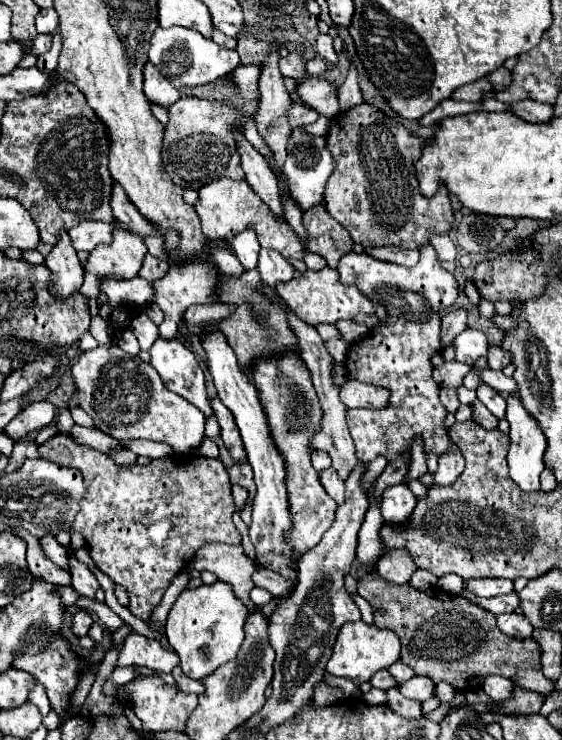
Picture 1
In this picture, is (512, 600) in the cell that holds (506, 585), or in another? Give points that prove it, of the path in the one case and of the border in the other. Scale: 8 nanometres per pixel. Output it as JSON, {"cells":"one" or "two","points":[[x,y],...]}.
{"cells":"two","points":[[465,588],[469,589],[469,592],[474,592],[477,596],[487,598],[496,597],[496,595],[505,595],[515,592]]}

